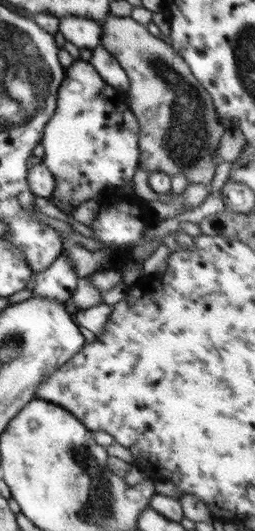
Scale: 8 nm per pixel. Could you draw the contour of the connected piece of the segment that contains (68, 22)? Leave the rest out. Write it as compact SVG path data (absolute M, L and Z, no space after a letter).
M65 16L60 19L59 32L66 41L75 44L79 49L94 49L101 43L102 28L97 22L84 16Z

